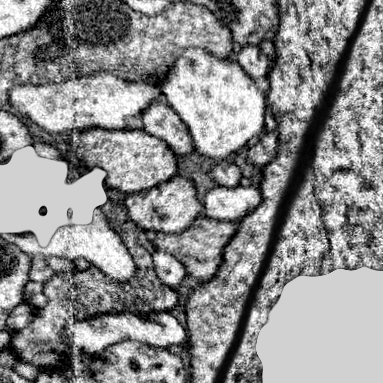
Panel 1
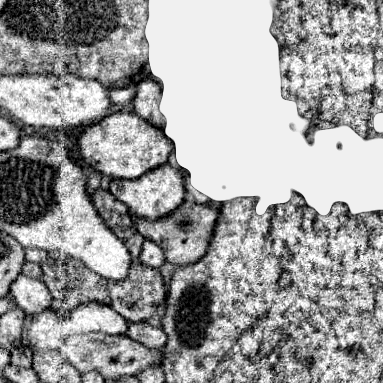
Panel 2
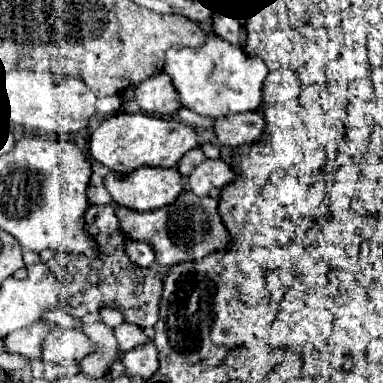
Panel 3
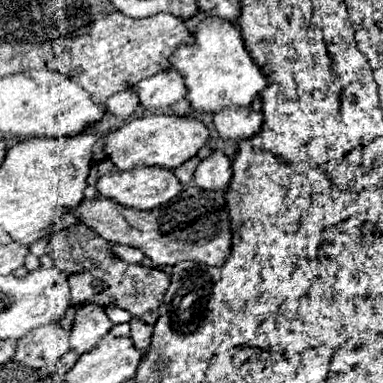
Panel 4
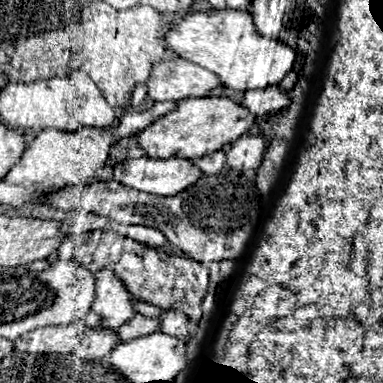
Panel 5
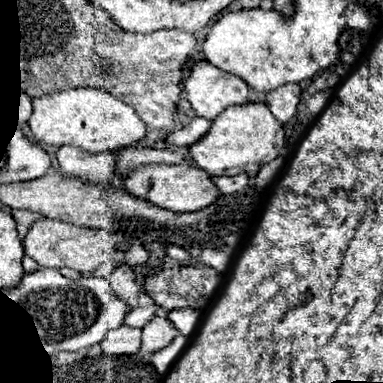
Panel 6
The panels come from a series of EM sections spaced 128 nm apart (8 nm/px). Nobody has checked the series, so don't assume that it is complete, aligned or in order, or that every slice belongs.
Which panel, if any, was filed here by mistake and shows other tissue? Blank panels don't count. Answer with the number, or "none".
none

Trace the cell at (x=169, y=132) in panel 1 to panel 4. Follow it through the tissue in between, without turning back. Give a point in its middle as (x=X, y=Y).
(x=157, y=92)

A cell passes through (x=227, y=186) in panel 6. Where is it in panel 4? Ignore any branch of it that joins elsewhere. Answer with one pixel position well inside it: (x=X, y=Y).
(x=186, y=174)

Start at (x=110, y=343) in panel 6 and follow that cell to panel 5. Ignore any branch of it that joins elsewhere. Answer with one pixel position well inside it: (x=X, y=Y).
(x=101, y=341)

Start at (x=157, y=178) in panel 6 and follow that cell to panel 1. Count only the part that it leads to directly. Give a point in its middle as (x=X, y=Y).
(x=168, y=207)

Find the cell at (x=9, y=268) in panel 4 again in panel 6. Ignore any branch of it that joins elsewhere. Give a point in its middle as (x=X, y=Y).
(x=52, y=244)

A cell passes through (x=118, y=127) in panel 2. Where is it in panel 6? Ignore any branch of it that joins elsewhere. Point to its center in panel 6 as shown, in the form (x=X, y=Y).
(x=248, y=138)

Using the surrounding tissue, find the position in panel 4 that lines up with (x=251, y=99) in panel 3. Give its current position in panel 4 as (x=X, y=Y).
(x=251, y=100)

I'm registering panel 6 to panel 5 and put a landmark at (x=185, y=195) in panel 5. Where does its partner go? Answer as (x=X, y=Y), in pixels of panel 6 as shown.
(x=209, y=211)

